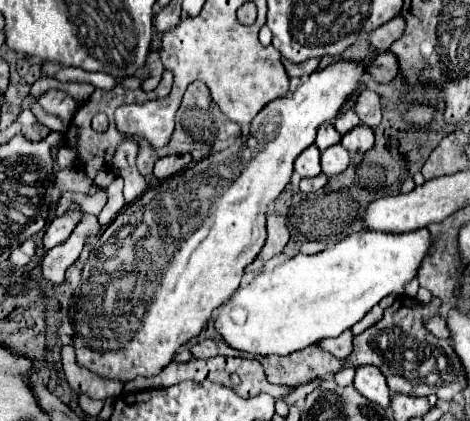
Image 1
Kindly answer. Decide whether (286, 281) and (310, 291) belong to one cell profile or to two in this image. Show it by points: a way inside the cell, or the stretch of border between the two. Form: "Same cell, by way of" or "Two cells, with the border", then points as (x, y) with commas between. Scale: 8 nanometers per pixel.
Same cell, by way of (298, 285)

